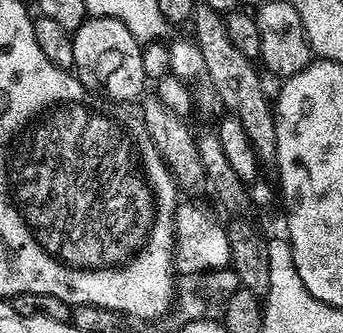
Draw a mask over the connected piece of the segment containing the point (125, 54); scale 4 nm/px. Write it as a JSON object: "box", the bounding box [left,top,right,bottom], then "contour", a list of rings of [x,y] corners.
{"box":[73,16,149,102],"contour":[[[88,16],[87,21],[81,23],[81,27],[73,33],[73,59],[75,60],[73,72],[86,89],[102,91],[112,101],[134,102],[144,92],[143,84],[147,85],[149,81],[142,67],[143,48],[144,46],[133,35],[133,31],[125,27],[125,23],[112,17]]]}

